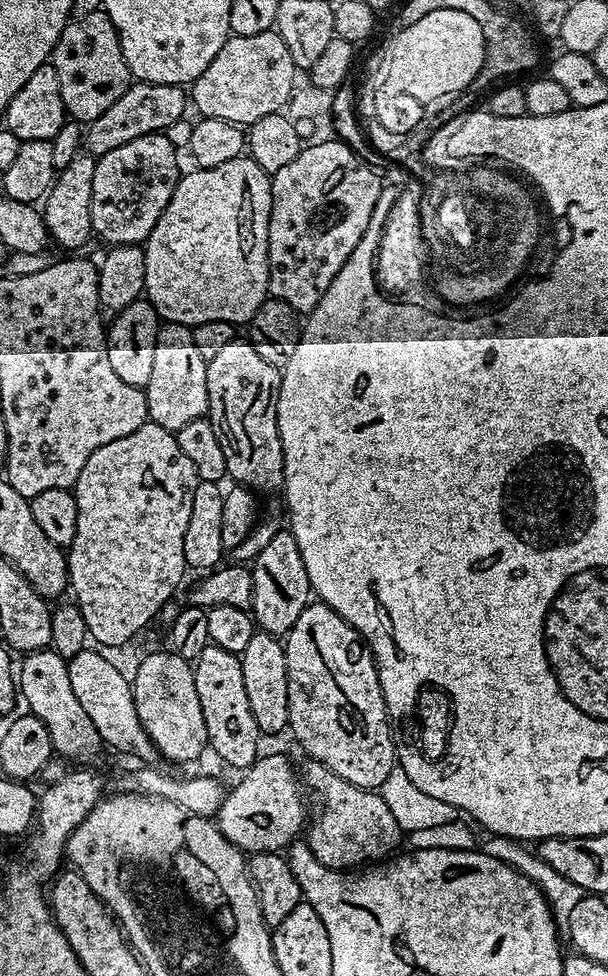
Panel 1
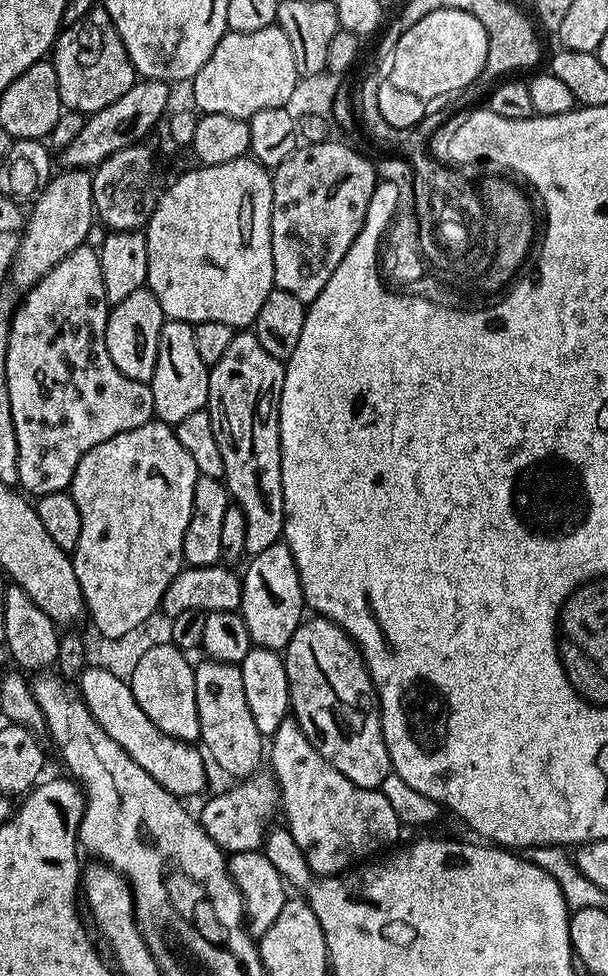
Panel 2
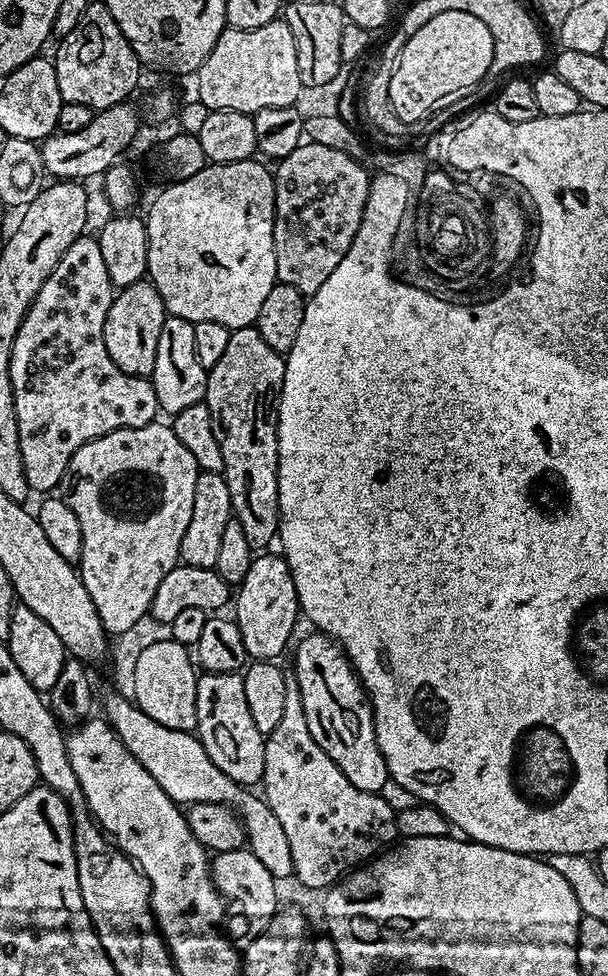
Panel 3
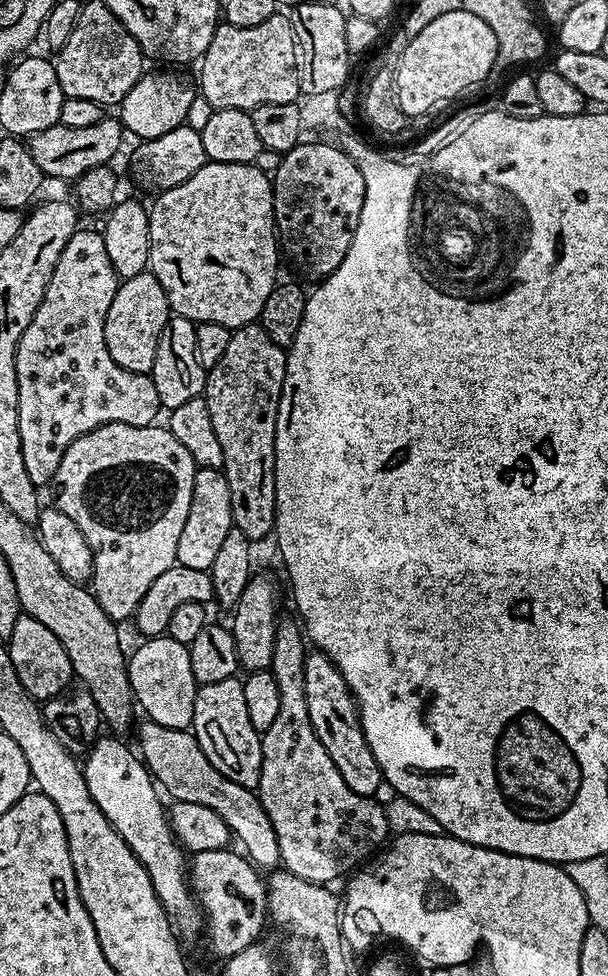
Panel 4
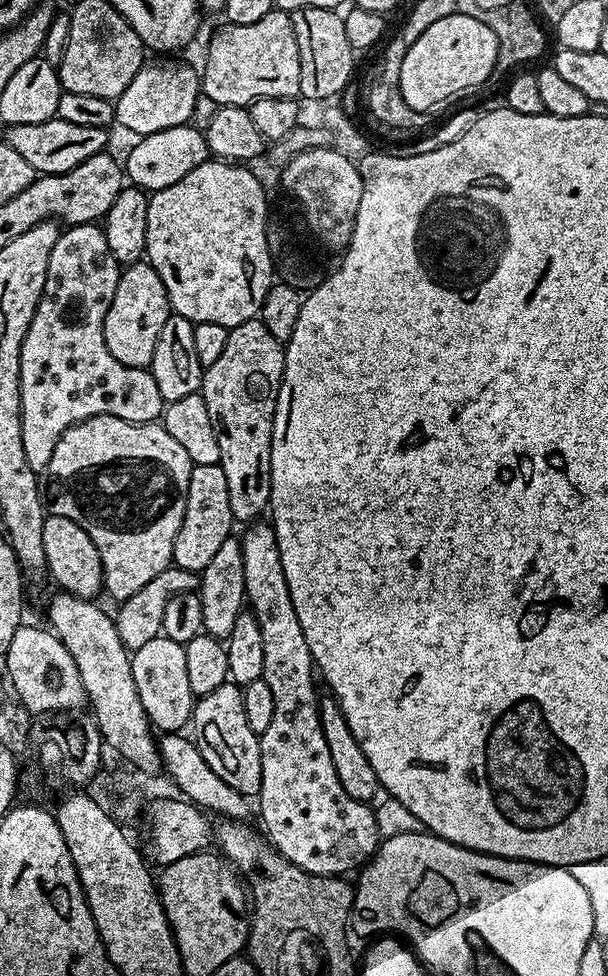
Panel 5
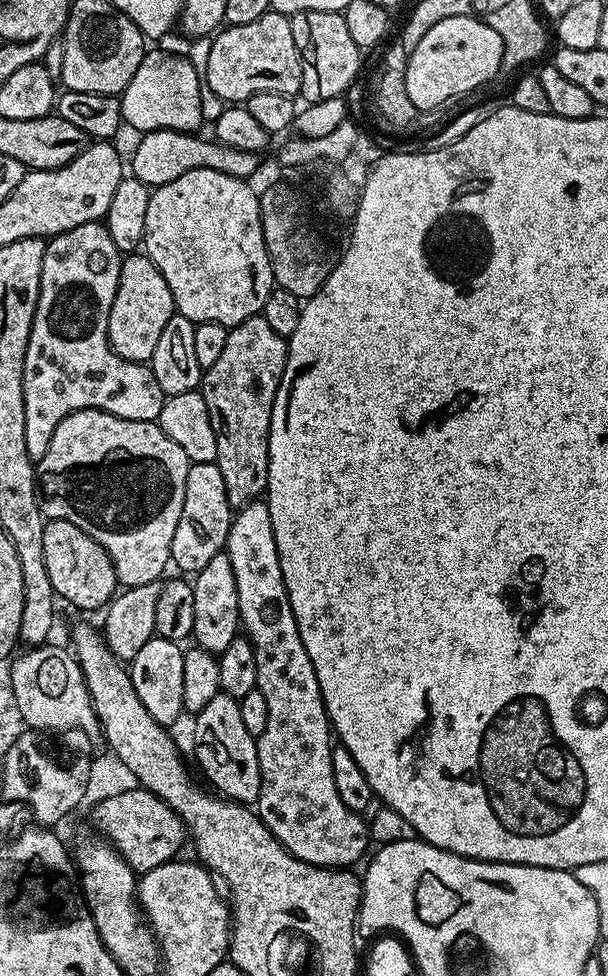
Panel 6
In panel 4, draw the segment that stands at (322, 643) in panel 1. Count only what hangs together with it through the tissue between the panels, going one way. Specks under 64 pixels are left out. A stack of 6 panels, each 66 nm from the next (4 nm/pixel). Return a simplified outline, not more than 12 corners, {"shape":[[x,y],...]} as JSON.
{"shape":[[323,652],[304,657],[314,732],[354,794],[380,767],[356,702]]}

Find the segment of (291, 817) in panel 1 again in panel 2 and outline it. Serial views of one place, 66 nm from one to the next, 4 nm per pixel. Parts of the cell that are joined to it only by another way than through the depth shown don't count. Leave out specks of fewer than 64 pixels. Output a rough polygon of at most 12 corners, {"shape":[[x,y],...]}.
{"shape":[[268,770],[233,783],[198,811],[226,854],[255,852],[280,807]]}

